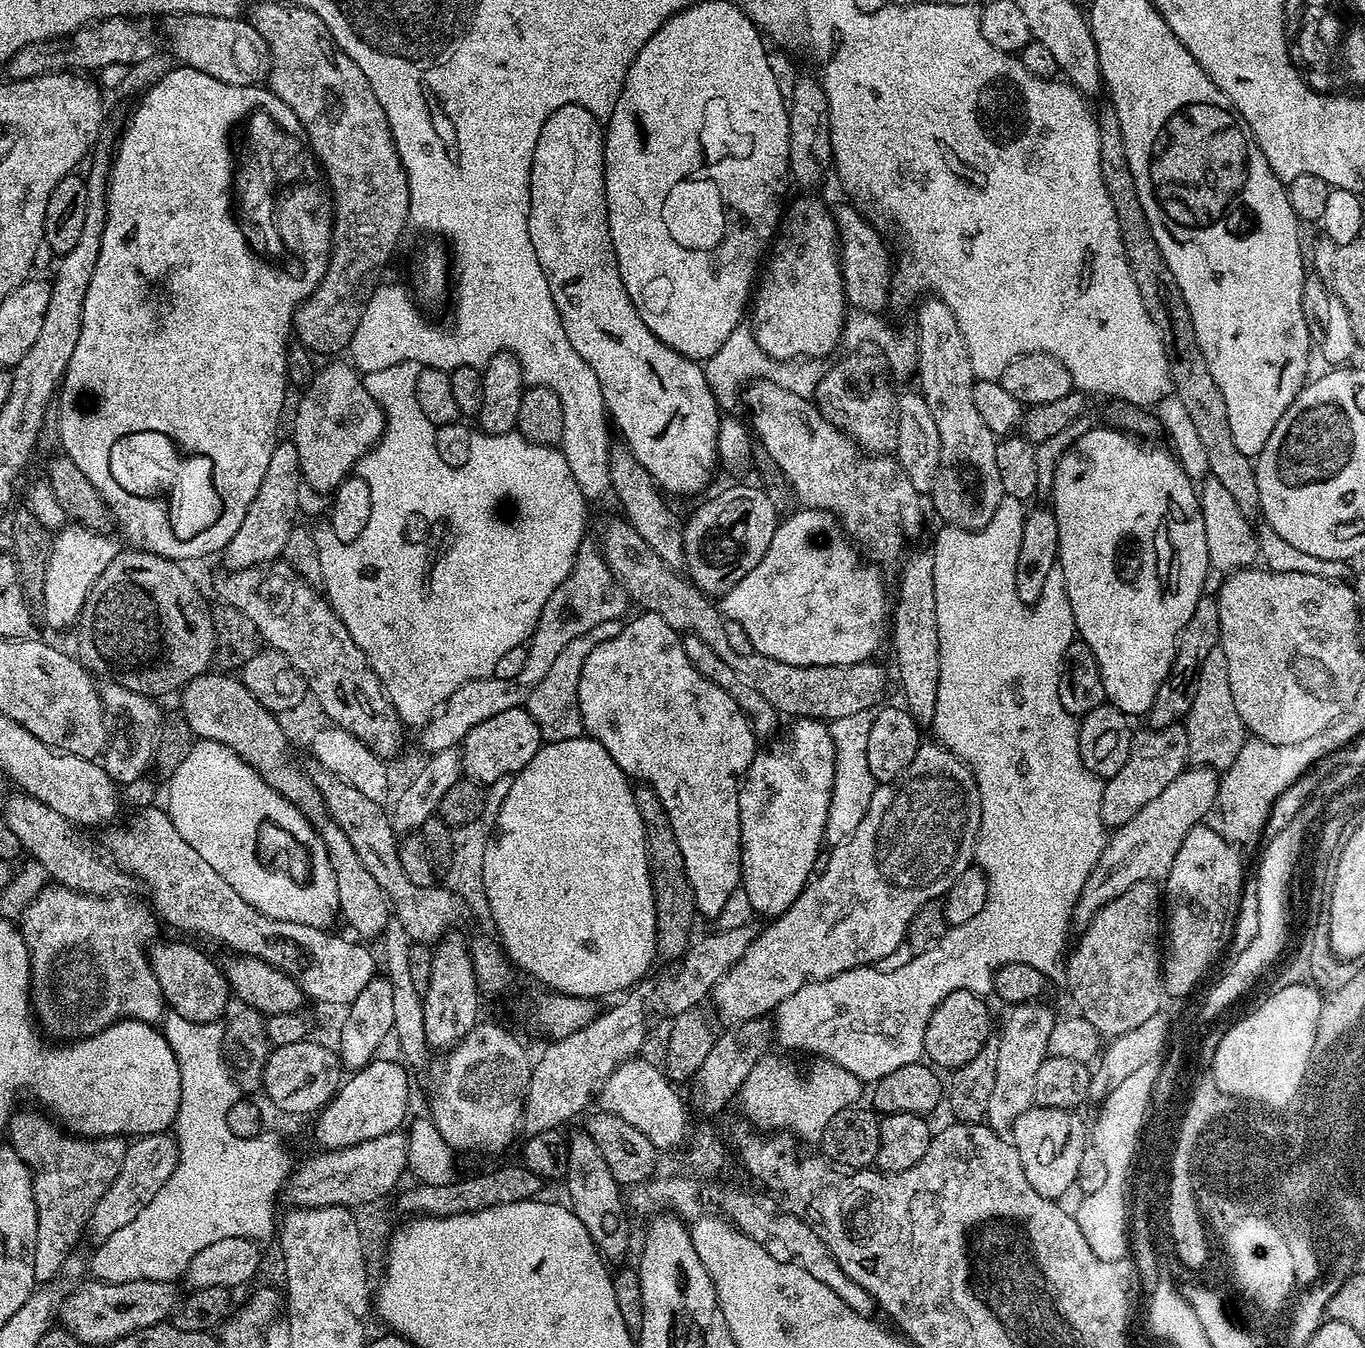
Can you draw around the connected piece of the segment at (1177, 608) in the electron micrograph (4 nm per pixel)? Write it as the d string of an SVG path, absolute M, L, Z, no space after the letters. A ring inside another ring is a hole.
M1093 426L1088 433L1082 434L1077 441L1074 441L1072 447L1064 454L1060 459L1060 463L1056 467L1056 473L1053 476L1053 488L1050 493L1050 509L1053 514L1056 515L1058 524L1058 546L1059 546L1059 559L1058 567L1062 577L1062 592L1066 597L1066 603L1073 610L1073 618L1076 623L1076 631L1079 639L1085 640L1090 646L1090 650L1094 650L1094 658L1098 658L1098 670L1102 670L1102 686L1104 687L1104 695L1107 703L1116 707L1118 710L1125 713L1129 718L1135 718L1143 714L1151 713L1152 703L1154 698L1158 694L1158 686L1162 686L1162 682L1168 676L1170 666L1174 662L1176 657L1176 639L1178 634L1182 630L1182 626L1186 626L1186 622L1190 622L1190 614L1194 614L1194 606L1198 606L1201 596L1205 595L1206 588L1204 583L1208 580L1208 572L1210 573L1210 565L1208 562L1208 547L1206 546L1206 526L1204 525L1204 511L1200 509L1200 498L1198 495L1197 485L1193 480L1188 477L1183 470L1180 462L1175 455L1167 448L1168 452L1164 448L1143 448L1139 444L1139 439L1133 438L1127 431L1121 430L1116 426L1107 426L1108 428L1099 428L1099 426Z

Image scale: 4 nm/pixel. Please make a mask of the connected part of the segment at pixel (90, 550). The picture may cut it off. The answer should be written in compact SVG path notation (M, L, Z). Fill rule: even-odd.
M65 526L53 535L42 597L44 620L50 627L68 630L79 621L94 582L98 582L102 570L106 570L116 557L118 545L108 536L81 526Z

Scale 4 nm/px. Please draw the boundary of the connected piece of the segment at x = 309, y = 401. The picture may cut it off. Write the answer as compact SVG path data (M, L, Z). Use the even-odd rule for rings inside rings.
M328 362L324 369L322 367L315 373L313 380L308 384L308 387L303 389L300 401L296 404L296 421L292 424L292 433L290 433L290 439L293 444L296 445L298 450L298 462L300 463L300 475L302 477L303 483L307 487L312 488L317 492L317 494L327 494L335 493L335 490L346 477L353 475L354 469L352 468L361 463L367 452L372 451L376 447L376 443L380 440L380 435L384 433L384 410L381 408L380 404L375 400L370 393L366 390L363 379L358 375L357 369L353 367L351 363L345 362L345 364L332 364L336 362Z

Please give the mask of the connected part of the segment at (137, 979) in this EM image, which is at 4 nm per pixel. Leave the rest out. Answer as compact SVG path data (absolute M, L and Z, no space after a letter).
M53 883L34 897L18 919L32 963L32 1011L39 1027L53 1032L53 1037L71 1042L91 1038L119 1020L163 1021L166 1001L146 951L157 939L158 916L147 903L124 895L128 894L91 896Z

